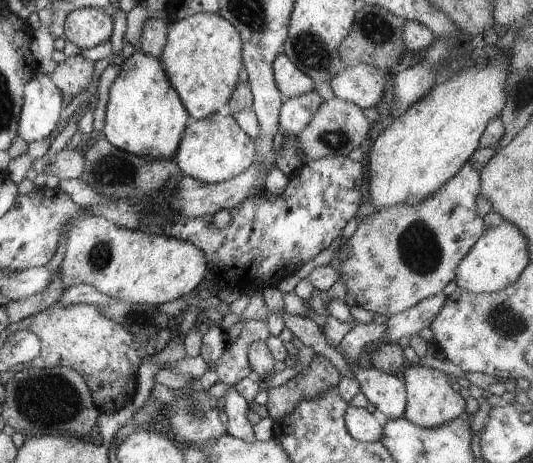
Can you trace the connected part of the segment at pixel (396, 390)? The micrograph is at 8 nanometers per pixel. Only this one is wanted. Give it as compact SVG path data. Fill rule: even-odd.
M358 367L354 373L360 384L360 392L388 420L404 416L406 409L406 388L399 375L386 373L373 367Z

